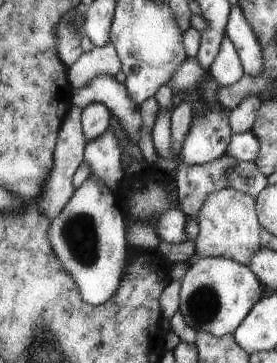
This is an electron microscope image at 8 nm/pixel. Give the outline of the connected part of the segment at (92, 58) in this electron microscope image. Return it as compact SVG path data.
M109 41L104 46L94 47L90 52L82 53L82 56L69 67L72 88L80 89L96 76L115 76L121 69L121 60L116 47Z

